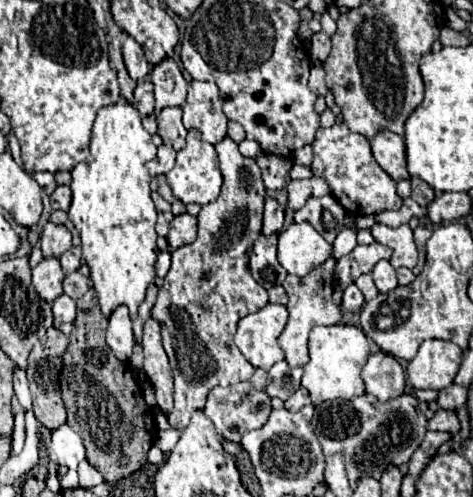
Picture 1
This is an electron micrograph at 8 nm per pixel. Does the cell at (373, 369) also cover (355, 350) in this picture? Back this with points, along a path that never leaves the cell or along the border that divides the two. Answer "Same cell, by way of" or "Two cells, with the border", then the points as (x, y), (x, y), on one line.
Two cells, with the border (365, 393), (365, 384), (362, 380), (361, 373), (364, 364), (366, 364), (368, 358), (371, 355)

